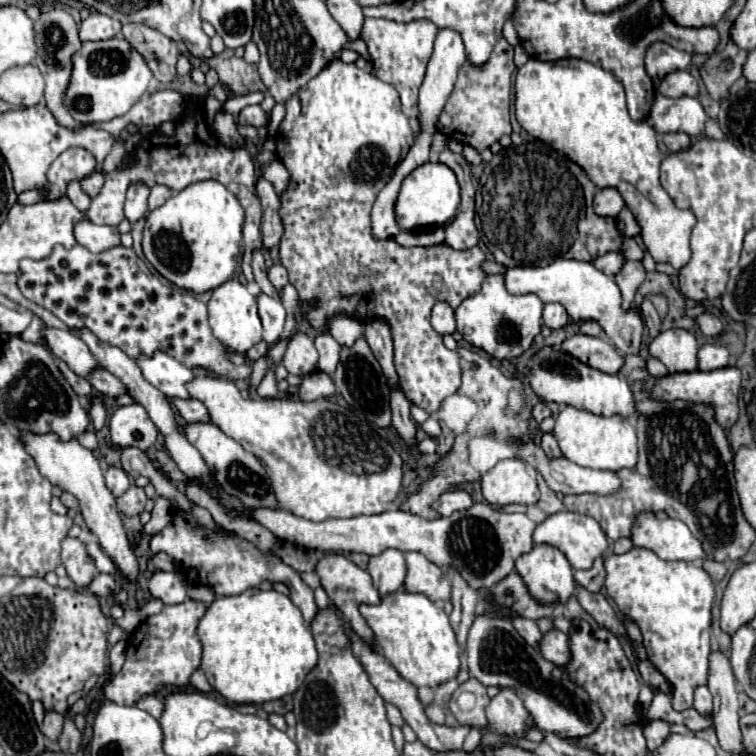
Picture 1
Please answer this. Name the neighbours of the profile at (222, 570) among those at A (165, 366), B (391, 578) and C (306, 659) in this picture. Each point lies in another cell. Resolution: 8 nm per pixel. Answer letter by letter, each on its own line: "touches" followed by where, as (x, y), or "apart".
A: apart
B: apart
C: touches (299, 610)

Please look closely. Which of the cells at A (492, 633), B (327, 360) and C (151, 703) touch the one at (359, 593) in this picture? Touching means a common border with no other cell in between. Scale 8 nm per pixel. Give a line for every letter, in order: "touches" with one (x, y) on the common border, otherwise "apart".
A: apart
B: apart
C: apart

